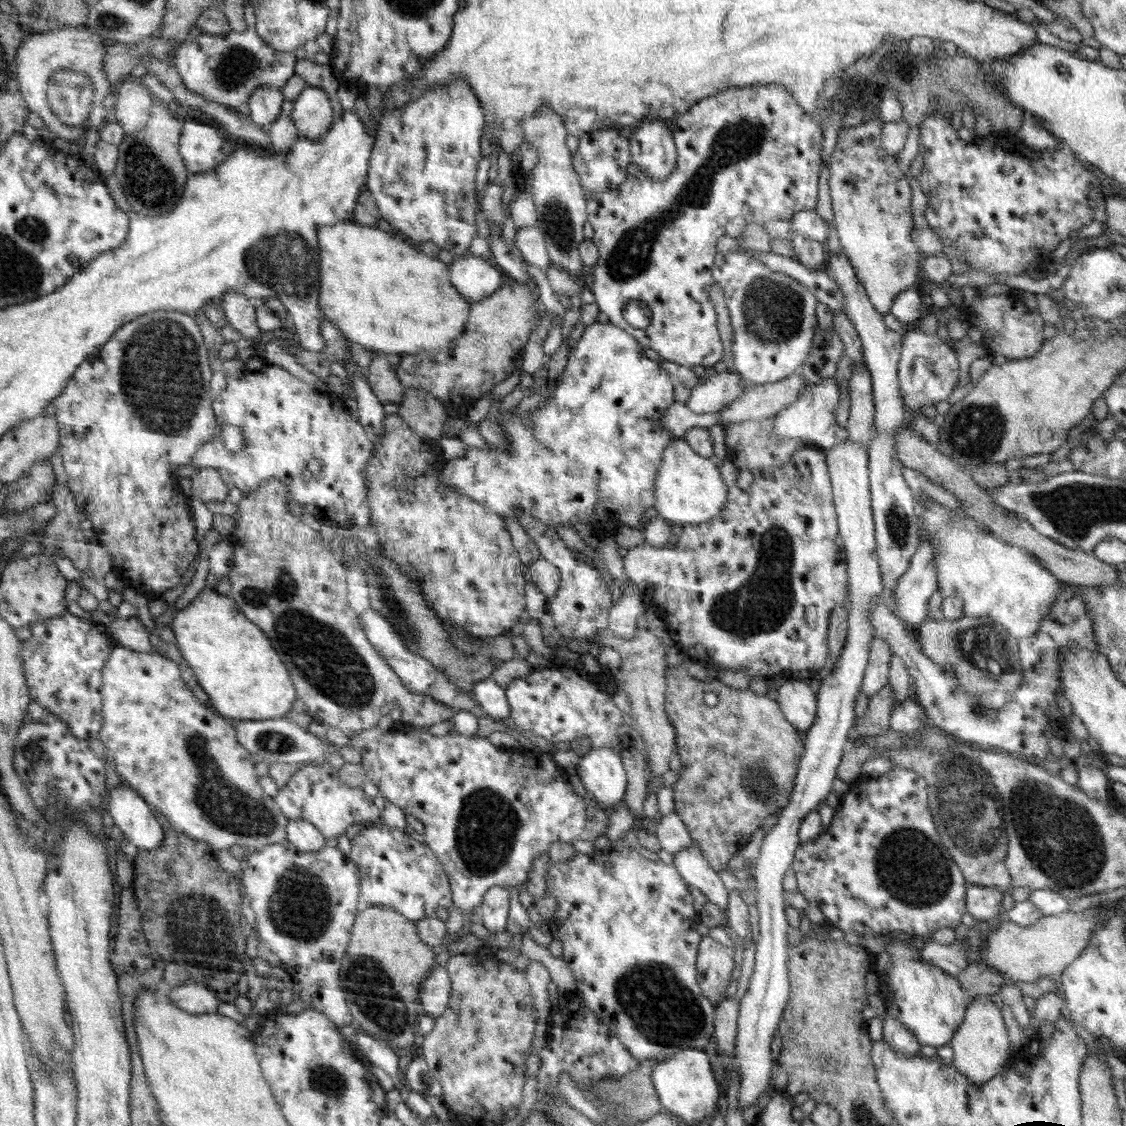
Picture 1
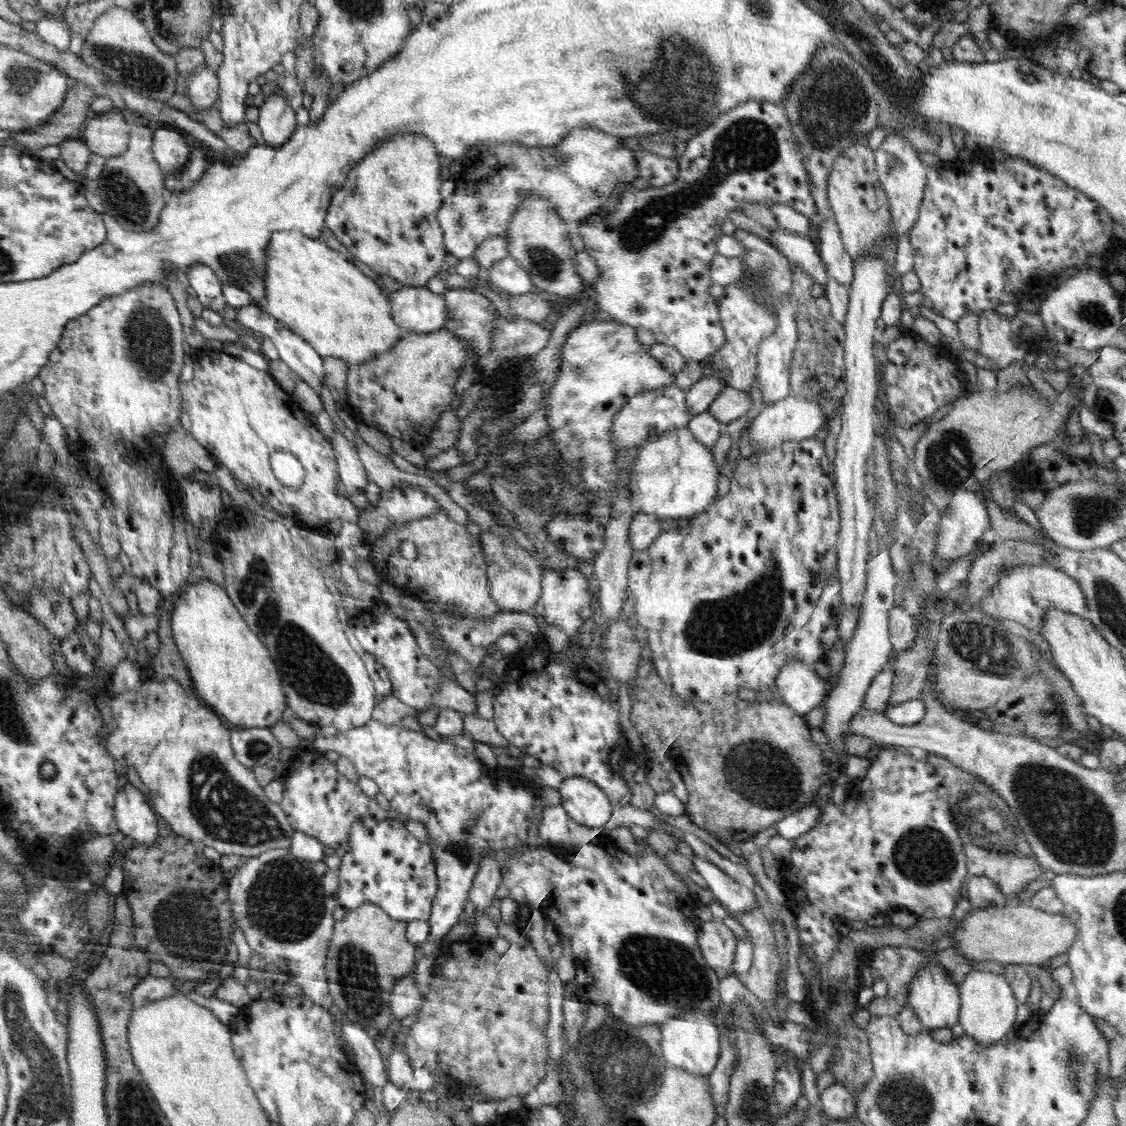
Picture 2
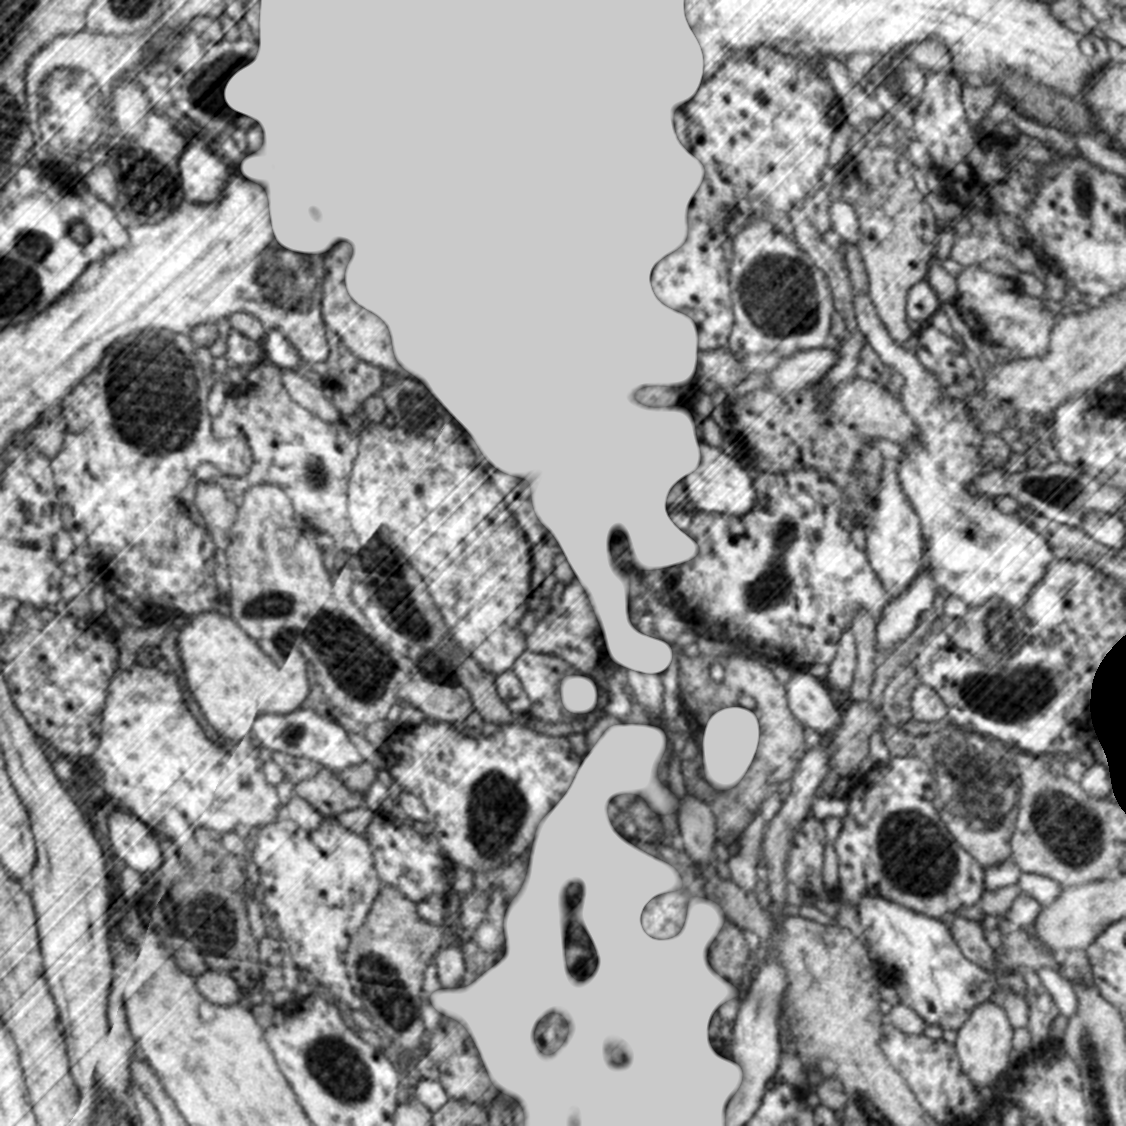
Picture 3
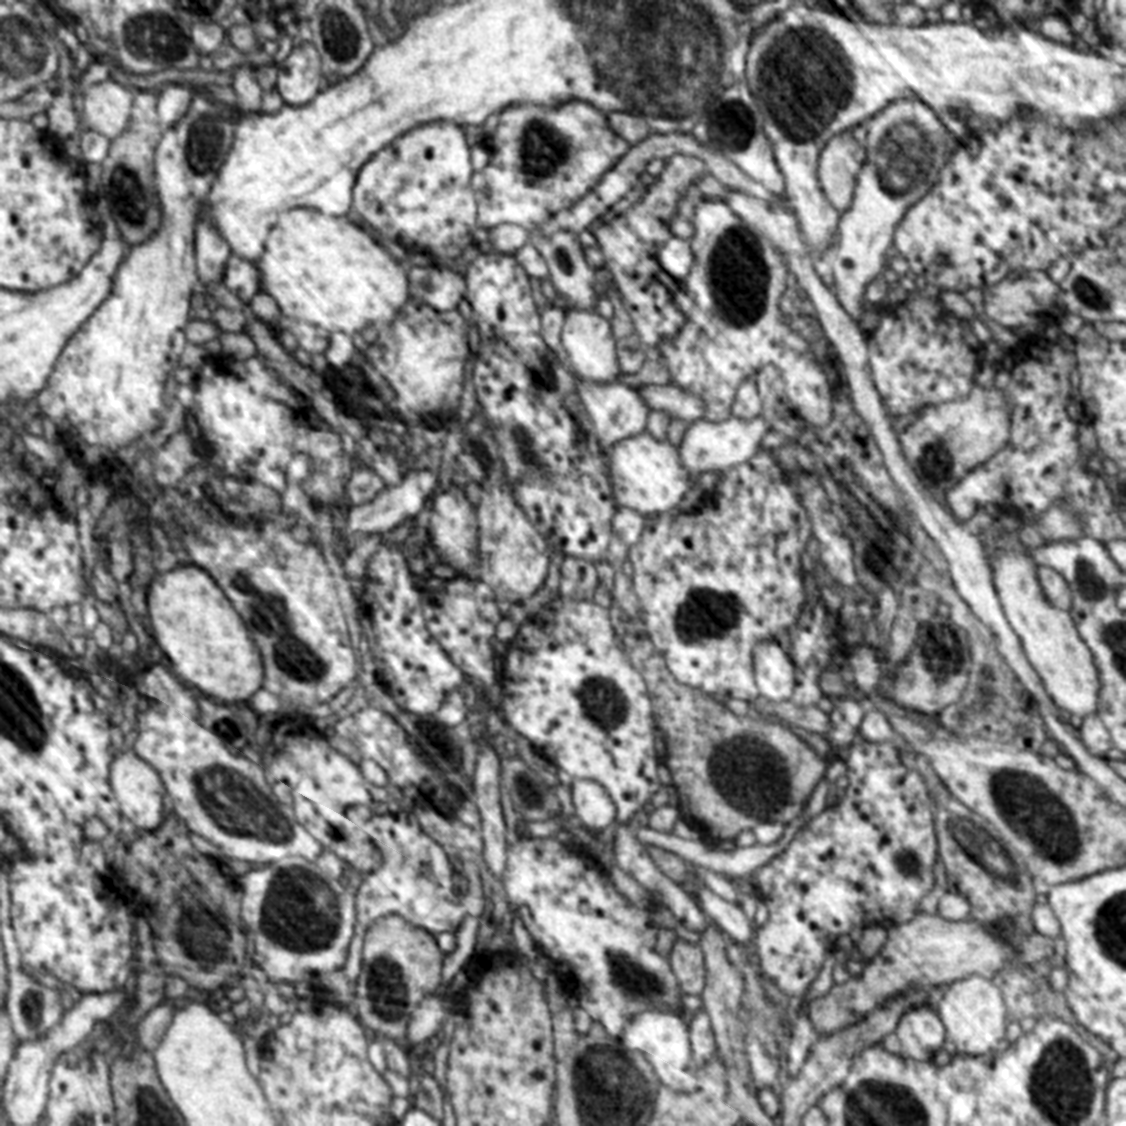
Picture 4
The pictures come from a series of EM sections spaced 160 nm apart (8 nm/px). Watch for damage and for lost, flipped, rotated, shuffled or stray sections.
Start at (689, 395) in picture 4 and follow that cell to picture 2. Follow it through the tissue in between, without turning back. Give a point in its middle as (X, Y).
(732, 405)

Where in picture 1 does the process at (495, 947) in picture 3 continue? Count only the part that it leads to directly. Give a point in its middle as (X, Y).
(495, 909)

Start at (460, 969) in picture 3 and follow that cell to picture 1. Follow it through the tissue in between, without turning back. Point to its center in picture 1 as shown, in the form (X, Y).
(436, 994)

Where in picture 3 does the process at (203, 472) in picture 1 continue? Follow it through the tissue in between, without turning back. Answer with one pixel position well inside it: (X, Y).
(210, 501)

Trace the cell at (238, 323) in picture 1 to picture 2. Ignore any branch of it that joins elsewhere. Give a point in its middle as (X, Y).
(203, 279)

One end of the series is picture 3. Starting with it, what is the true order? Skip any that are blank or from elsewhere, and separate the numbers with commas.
3, 1, 2, 4

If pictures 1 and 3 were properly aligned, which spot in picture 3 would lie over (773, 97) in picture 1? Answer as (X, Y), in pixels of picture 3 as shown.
(780, 84)

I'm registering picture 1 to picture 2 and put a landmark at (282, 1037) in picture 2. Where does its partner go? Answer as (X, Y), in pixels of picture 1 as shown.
(300, 1048)

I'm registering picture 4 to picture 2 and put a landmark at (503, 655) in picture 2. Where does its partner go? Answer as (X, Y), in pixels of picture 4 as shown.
(511, 637)

